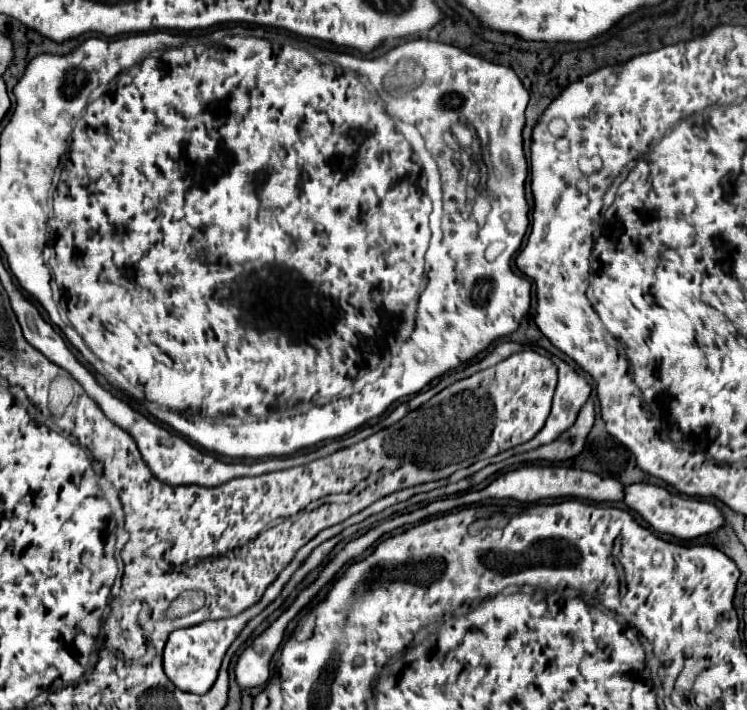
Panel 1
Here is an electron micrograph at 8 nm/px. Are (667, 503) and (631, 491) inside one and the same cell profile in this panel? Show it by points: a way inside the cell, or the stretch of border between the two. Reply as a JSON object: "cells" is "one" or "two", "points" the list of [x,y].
{"cells":"one","points":[[667,502]]}

